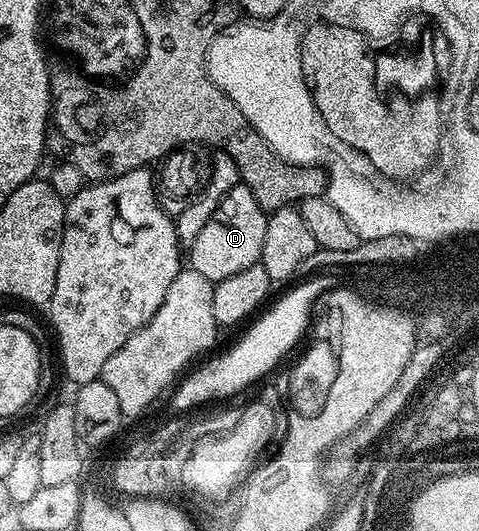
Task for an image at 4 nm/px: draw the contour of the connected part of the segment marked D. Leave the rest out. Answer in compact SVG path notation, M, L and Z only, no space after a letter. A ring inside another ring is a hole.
M243 184L231 187L217 202L211 219L207 219L199 239L187 249L188 268L199 271L208 281L219 282L247 271L247 267L258 264L263 251L263 239L267 231L267 213L259 207L255 195Z

